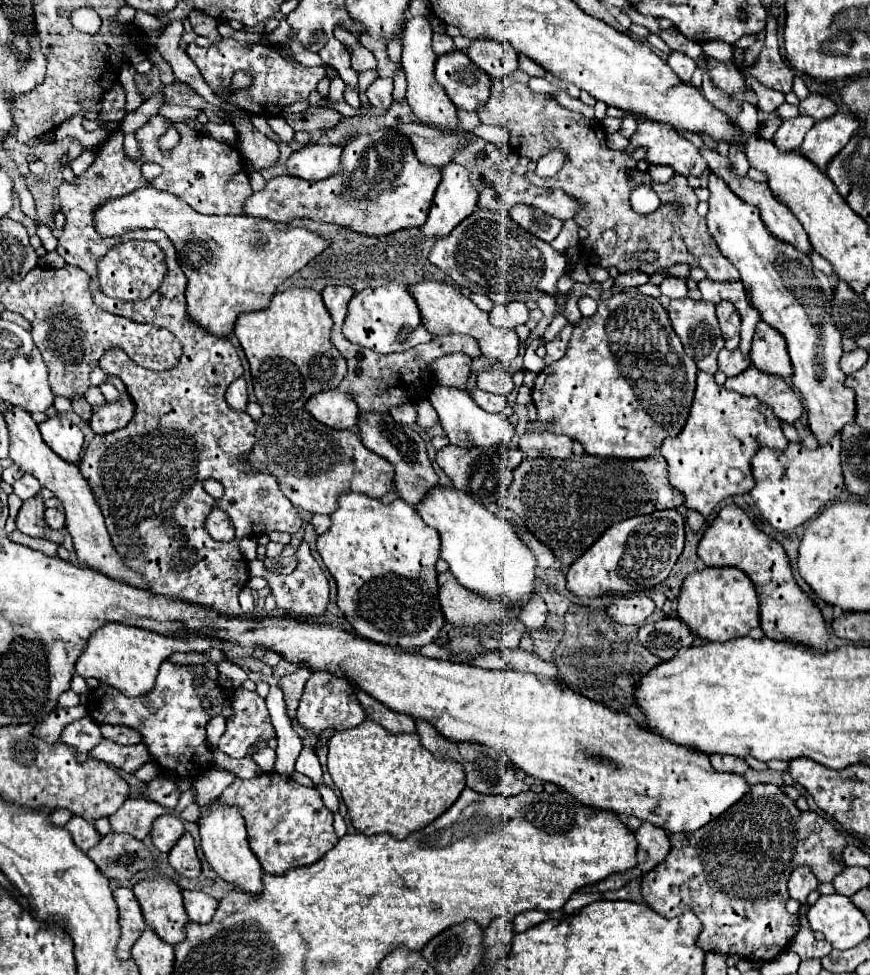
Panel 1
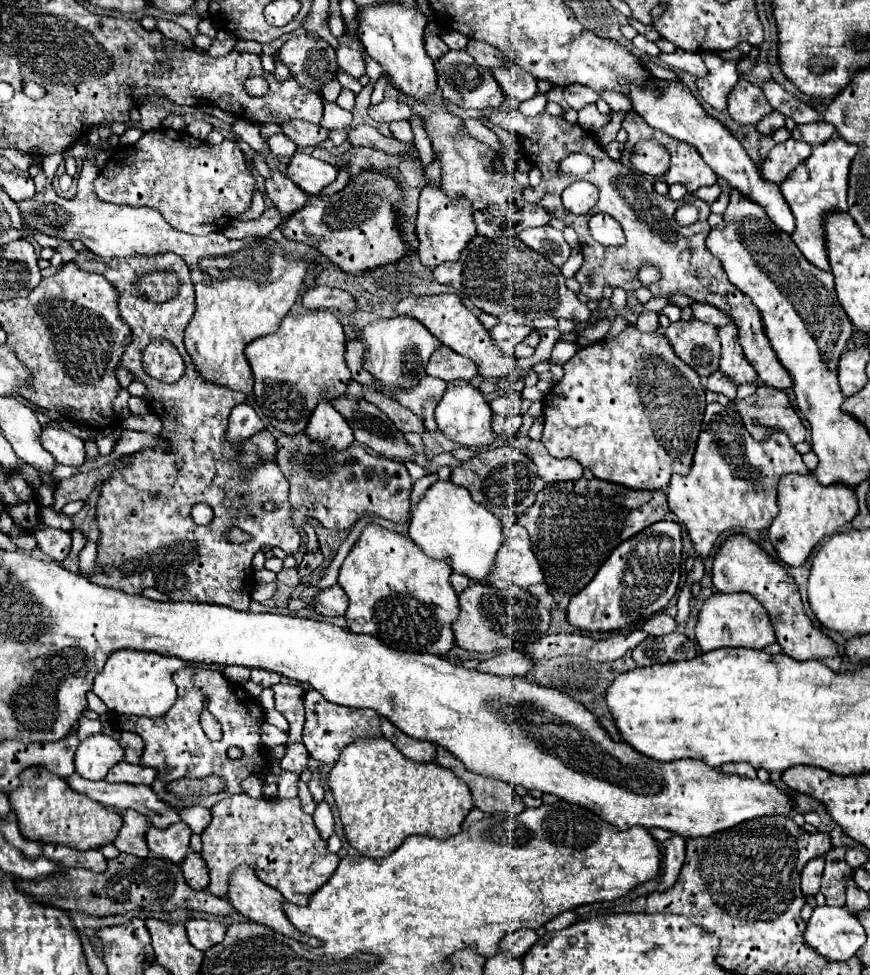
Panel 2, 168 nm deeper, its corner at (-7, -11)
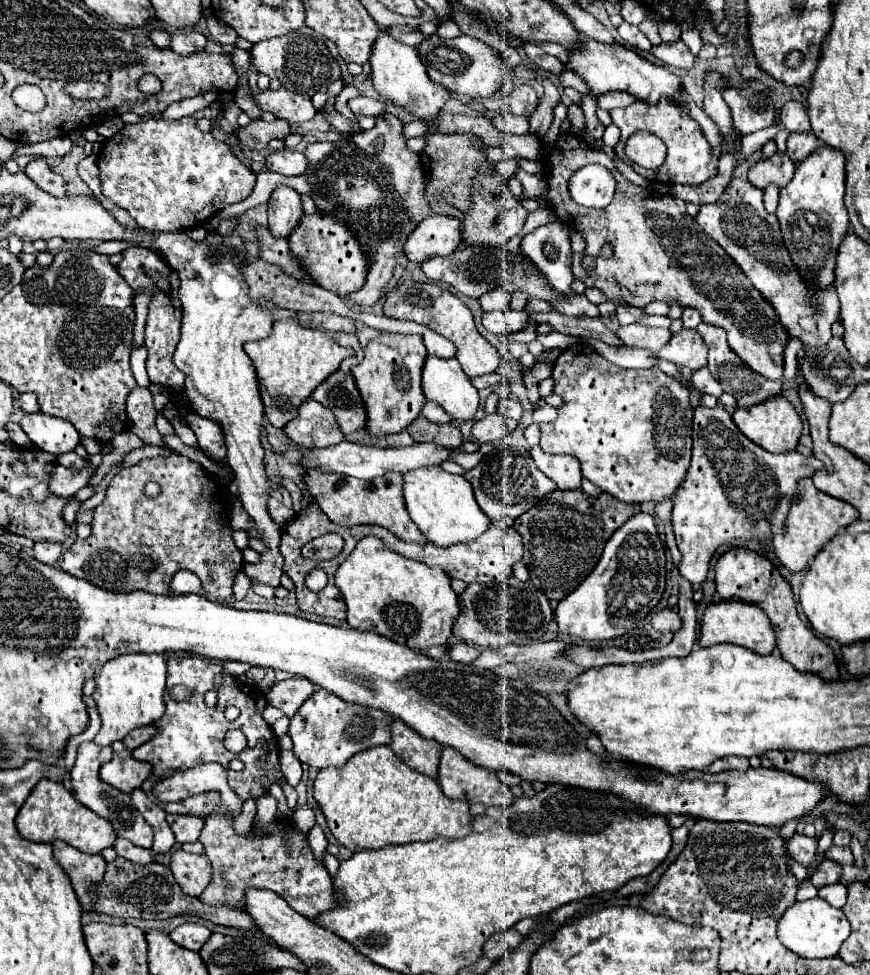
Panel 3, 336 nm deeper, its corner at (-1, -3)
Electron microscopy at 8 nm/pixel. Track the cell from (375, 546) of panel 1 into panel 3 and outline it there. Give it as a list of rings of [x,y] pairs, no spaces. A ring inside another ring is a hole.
[[[366,535],[358,541],[356,549],[350,557],[338,567],[336,571],[336,587],[340,589],[344,603],[348,607],[346,621],[352,629],[360,631],[376,631],[396,643],[402,643],[412,649],[428,649],[434,645],[442,645],[448,641],[452,633],[452,625],[458,619],[460,607],[458,607],[458,595],[450,587],[450,577],[438,569],[428,567],[420,561],[402,557],[400,553],[386,549],[384,541],[374,535]]]

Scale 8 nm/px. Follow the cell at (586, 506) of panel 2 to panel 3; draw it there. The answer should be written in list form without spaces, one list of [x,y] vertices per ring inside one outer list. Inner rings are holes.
[[[554,489],[546,493],[530,511],[514,521],[514,529],[524,539],[524,563],[530,571],[530,581],[550,601],[560,601],[572,593],[596,567],[606,541],[612,533],[634,517],[638,505],[622,503],[610,493],[602,491],[600,497],[592,497],[582,489],[562,491]]]

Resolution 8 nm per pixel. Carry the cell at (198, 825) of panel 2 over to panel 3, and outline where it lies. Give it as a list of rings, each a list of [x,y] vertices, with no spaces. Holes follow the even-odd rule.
[[[168,815],[168,823],[170,823],[178,843],[196,841],[204,827],[204,819],[200,819],[198,815]]]

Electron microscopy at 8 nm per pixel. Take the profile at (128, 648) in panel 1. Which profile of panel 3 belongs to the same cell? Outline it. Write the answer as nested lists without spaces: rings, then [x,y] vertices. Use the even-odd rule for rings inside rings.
[[[148,653],[118,655],[110,659],[108,663],[104,663],[104,667],[94,677],[94,681],[96,681],[96,691],[92,697],[102,717],[102,729],[94,737],[98,745],[112,745],[114,741],[122,741],[132,729],[152,725],[166,711],[164,707],[164,691],[166,691],[164,655],[148,655]]]

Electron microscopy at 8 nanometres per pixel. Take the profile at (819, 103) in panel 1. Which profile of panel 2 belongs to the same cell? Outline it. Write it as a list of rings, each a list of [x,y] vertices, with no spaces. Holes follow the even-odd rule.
[[[820,121],[820,123],[806,123],[806,125],[798,125],[792,133],[792,138],[796,141],[806,141],[808,145],[820,145],[826,143],[828,139],[834,137],[834,127],[828,127],[828,123]]]

